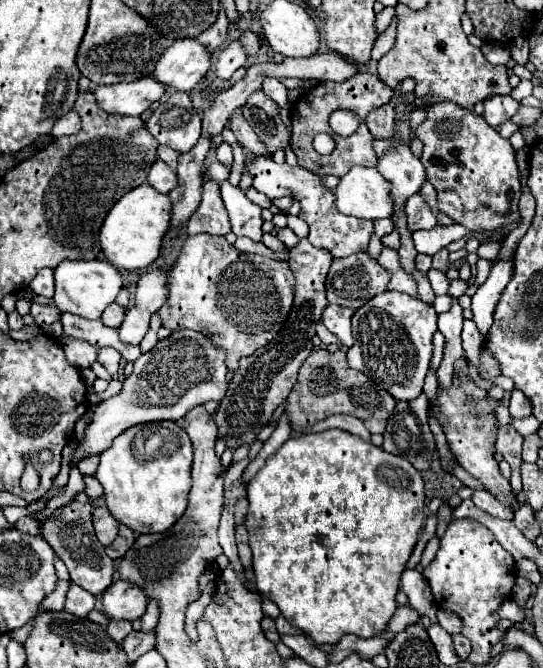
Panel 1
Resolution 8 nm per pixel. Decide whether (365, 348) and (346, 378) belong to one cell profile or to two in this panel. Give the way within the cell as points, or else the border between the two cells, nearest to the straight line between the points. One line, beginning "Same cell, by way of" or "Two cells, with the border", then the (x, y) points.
Two cells, with the border (347, 351), (348, 365), (356, 371), (361, 371), (372, 381), (384, 387), (397, 401)

